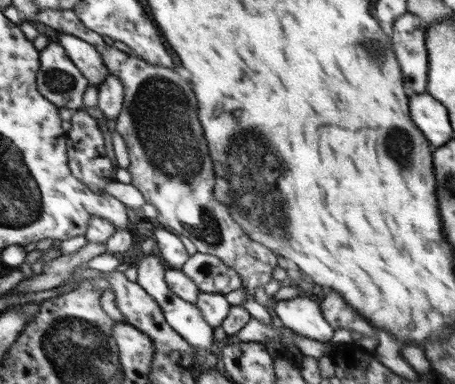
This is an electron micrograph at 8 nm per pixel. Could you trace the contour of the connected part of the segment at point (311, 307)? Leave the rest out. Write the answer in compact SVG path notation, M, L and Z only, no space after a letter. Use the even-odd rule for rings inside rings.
M305 295L276 301L274 314L284 327L298 333L298 336L324 343L330 343L330 339L336 337L336 328L323 317L321 303Z

